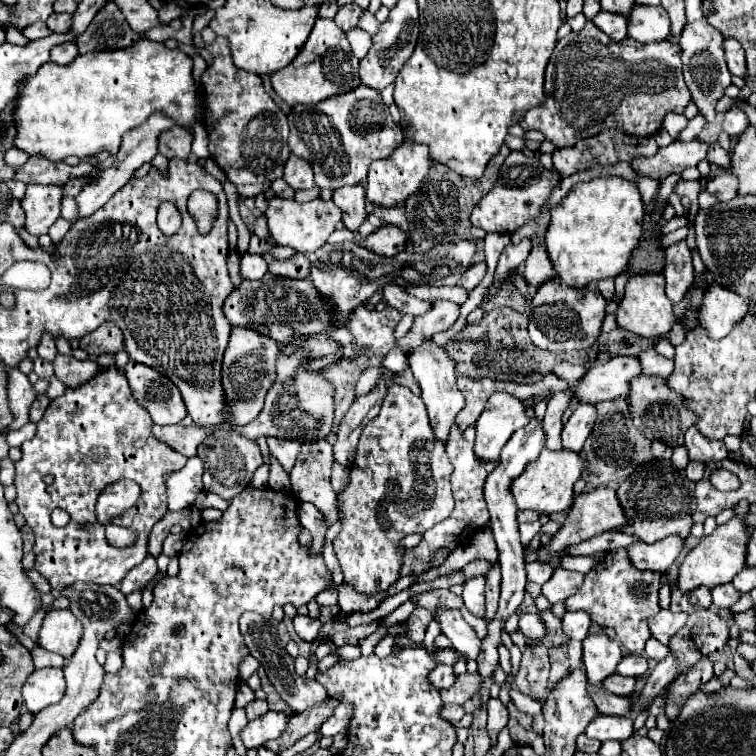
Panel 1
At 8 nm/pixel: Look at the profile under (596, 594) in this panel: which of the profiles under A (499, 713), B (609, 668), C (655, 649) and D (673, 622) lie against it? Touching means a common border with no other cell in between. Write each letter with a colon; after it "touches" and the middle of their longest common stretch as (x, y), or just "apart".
A: apart
B: touches (620, 645)
C: touches (644, 645)
D: touches (648, 621)

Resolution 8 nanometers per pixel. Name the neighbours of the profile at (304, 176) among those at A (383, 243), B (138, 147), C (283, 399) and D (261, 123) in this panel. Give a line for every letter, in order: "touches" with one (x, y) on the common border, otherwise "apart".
A: apart
B: apart
C: apart
D: touches (284, 165)

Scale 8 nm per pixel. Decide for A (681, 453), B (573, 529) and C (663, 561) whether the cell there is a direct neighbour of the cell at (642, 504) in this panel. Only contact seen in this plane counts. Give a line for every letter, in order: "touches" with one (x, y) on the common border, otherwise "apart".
A: touches (675, 466)
B: touches (621, 509)
C: touches (661, 539)

